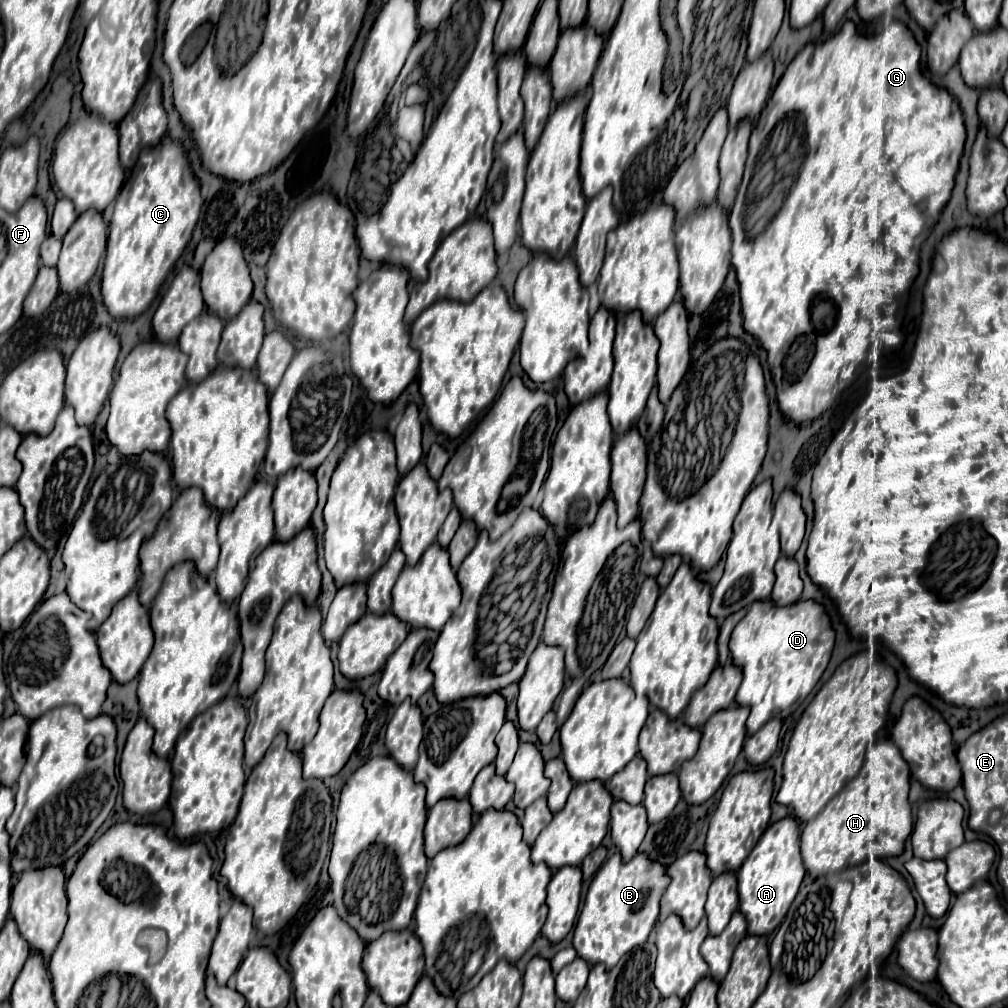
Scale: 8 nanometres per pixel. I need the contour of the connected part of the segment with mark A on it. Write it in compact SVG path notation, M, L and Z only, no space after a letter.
M786 817L766 829L738 871L740 913L748 923L748 935L770 935L780 927L780 921L784 921L792 901L796 899L804 875L806 869L800 857L800 825L796 819Z

